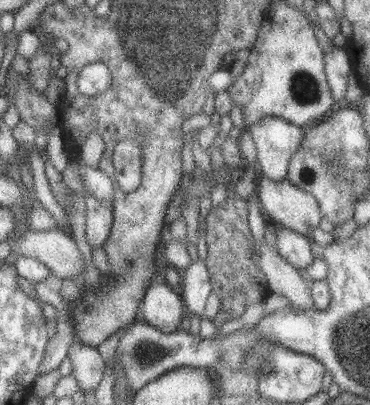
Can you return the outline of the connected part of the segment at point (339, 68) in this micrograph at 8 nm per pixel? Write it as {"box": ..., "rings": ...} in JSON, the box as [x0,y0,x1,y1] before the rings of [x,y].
{"box":[324,46,353,106],"rings":[[[334,46],[330,52],[324,53],[324,71],[331,94],[336,106],[345,102],[344,94],[347,88],[349,74],[353,71],[349,55],[344,47]]]}

